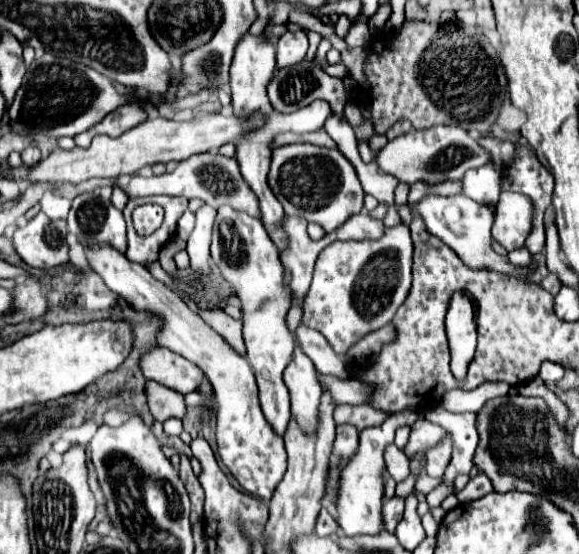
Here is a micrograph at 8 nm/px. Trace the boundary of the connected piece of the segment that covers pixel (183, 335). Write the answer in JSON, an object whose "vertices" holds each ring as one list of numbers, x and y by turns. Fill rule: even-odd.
{"vertices":[[97,245,97,247,83,247,87,261,93,271,101,275,105,285,127,299,139,311,153,311,163,317,165,325,159,333,159,345,167,347,189,361,197,363,207,379,213,385,213,393,217,397,217,451,223,465,229,473,239,481,239,485,263,499,269,501,277,483,281,481,287,465,287,455,283,447,283,439,273,435,273,429,265,421,259,399,257,399,257,385,253,369,247,357,239,355,211,325,207,325,201,315,191,311,187,303,173,293,167,285,153,279,151,273,139,265,129,261,123,253,113,249,111,245]]}

